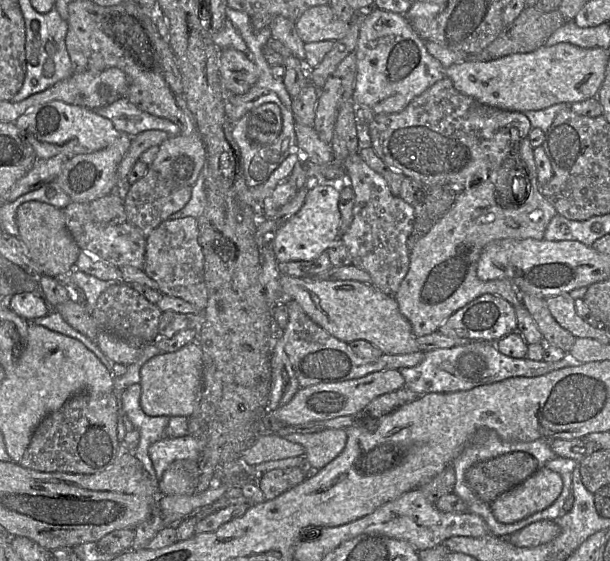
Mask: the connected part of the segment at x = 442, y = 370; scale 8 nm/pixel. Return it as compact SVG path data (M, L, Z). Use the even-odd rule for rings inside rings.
M471 341L452 348L440 348L425 352L425 358L414 367L397 369L405 379L407 389L418 395L429 393L453 393L500 382L514 377L537 377L550 372L580 365L574 358L566 357L557 362L534 361L527 357L512 358L500 353L495 342Z

